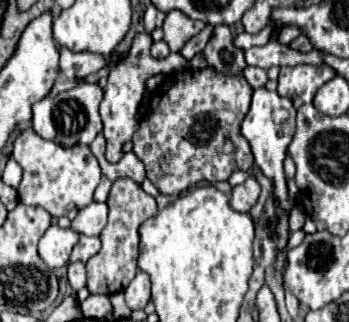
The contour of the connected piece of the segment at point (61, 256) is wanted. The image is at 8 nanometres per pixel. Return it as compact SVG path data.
M56 223L48 227L48 231L42 235L38 243L38 255L44 259L44 263L54 269L68 265L68 257L72 253L72 247L78 243L78 233L72 229L62 229Z

